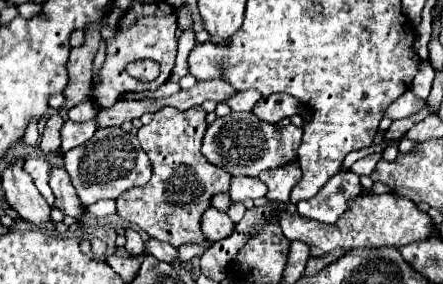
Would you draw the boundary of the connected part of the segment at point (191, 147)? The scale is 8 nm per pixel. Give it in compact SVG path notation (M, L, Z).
M173 107L159 109L153 121L137 133L143 151L149 155L153 177L145 187L133 187L117 199L117 215L121 219L135 223L147 235L173 247L183 243L201 245L205 235L201 233L199 221L205 209L211 207L211 195L217 191L229 191L231 175L221 167L211 165L201 155L201 141L207 131L205 115L203 107L187 111L177 111Z

